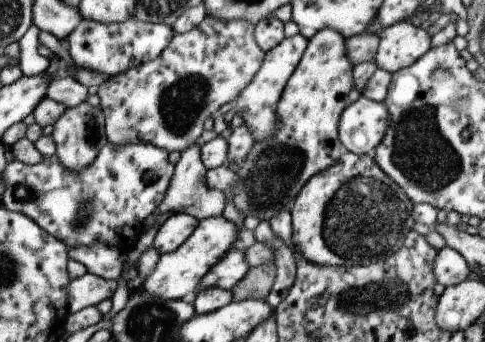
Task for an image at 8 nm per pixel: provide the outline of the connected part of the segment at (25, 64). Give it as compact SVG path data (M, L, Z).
M31 24L18 40L20 55L16 66L25 76L43 73L49 66L49 55L43 52L37 41L38 28Z

